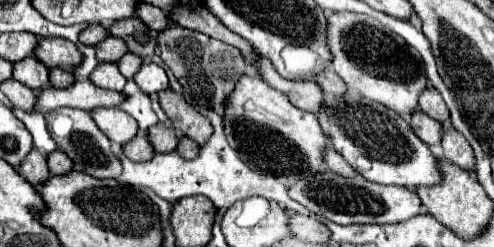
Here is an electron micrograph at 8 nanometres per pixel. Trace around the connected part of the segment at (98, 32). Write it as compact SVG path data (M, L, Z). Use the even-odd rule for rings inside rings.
M89 25L81 35L79 35L79 41L83 43L83 45L97 45L97 43L101 43L105 37L107 37L109 33L107 33L107 29L103 27L103 25Z

